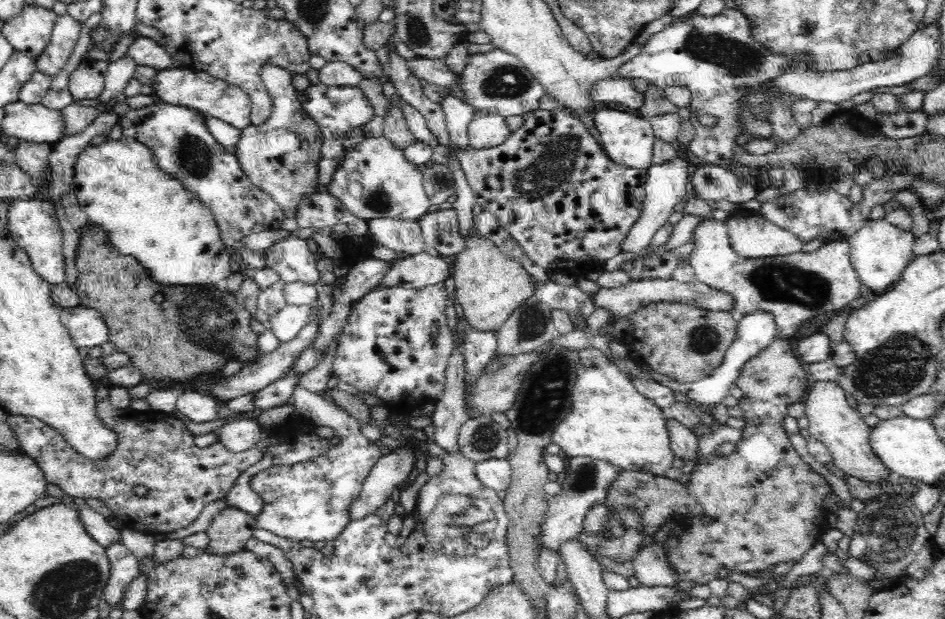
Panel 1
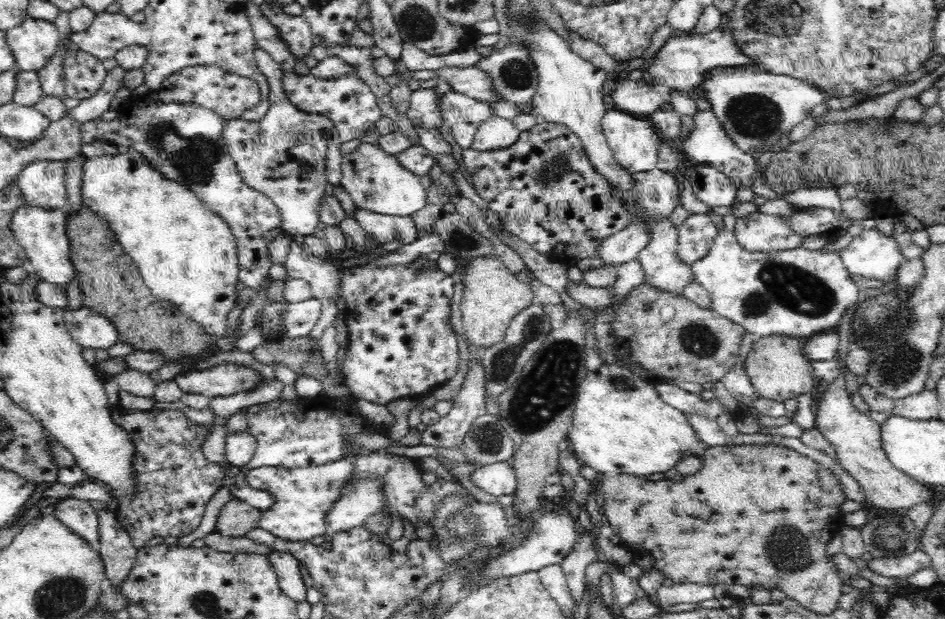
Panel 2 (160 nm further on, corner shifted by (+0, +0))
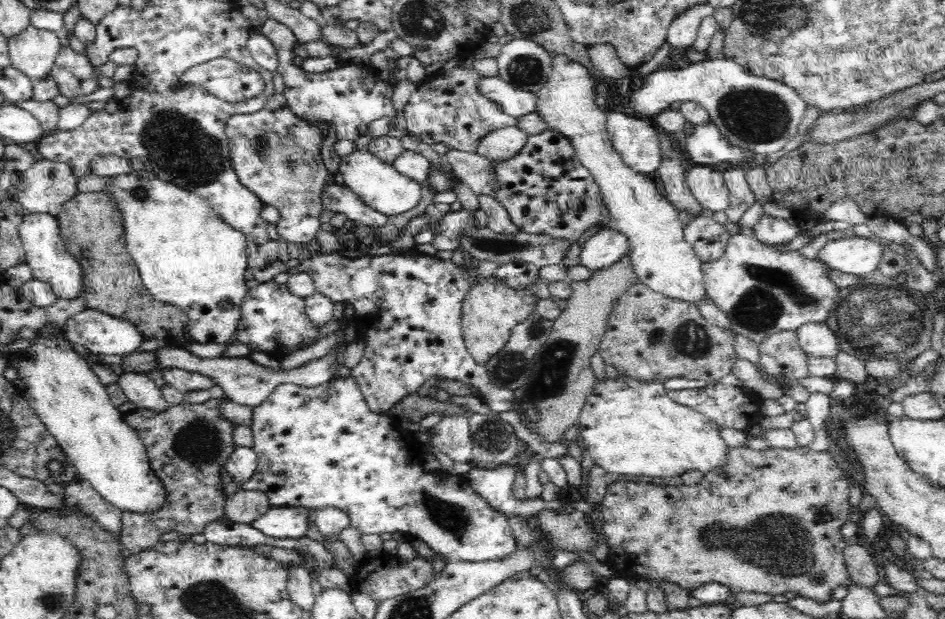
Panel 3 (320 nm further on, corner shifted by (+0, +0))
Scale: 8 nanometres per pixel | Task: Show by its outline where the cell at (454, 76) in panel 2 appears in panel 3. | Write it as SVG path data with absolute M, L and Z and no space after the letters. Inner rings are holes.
M499 76L483 77L478 82L478 91L498 103L506 114L516 118L536 112L536 93L516 88Z

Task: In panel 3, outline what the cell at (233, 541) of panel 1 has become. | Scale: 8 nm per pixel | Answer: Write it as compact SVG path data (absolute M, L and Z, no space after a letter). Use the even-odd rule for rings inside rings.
M238 490L234 495L227 498L224 508L225 516L231 521L252 524L268 512L271 506L268 496L258 490Z

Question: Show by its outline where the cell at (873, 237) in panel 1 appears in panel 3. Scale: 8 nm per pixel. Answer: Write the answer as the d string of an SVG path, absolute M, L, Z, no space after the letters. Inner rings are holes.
M849 234L839 240L827 241L817 258L828 269L861 277L877 272L882 253L878 242Z

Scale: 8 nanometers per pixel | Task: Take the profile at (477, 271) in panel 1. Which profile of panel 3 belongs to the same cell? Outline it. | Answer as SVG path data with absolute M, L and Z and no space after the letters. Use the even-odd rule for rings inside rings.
M492 274L486 278L478 277L478 282L472 284L462 304L462 332L471 357L483 366L484 362L488 362L492 356L498 354L508 342L512 327L526 320L535 311L539 299L529 288L522 290L510 288L496 281Z

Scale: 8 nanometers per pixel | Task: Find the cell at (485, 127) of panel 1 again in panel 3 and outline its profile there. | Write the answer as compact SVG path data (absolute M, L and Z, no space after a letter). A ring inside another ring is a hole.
M518 126L497 129L489 133L478 146L476 152L493 162L510 160L524 148L529 136Z

